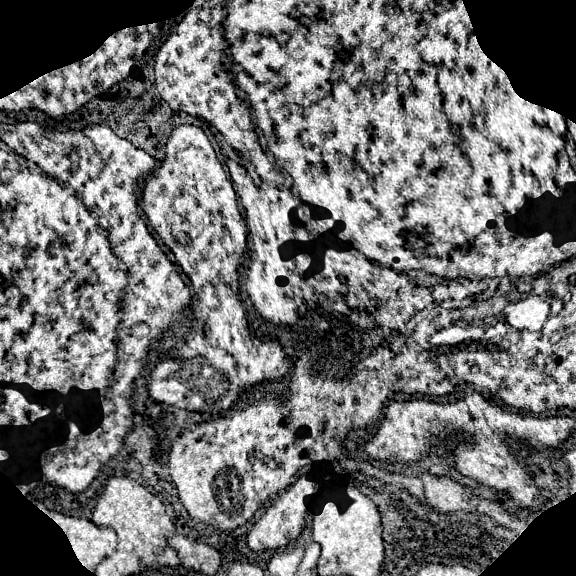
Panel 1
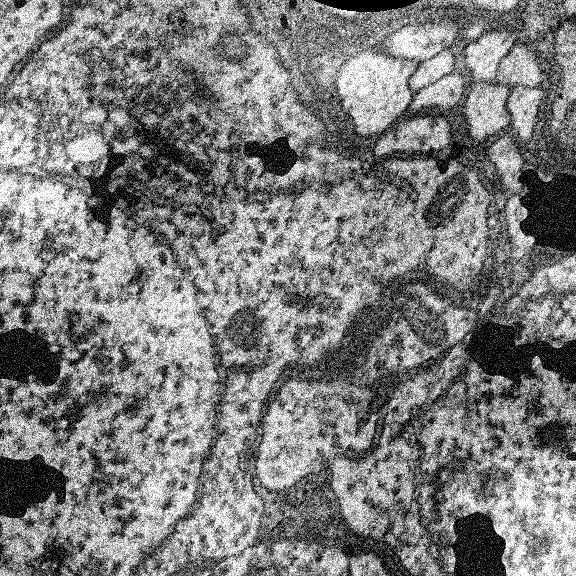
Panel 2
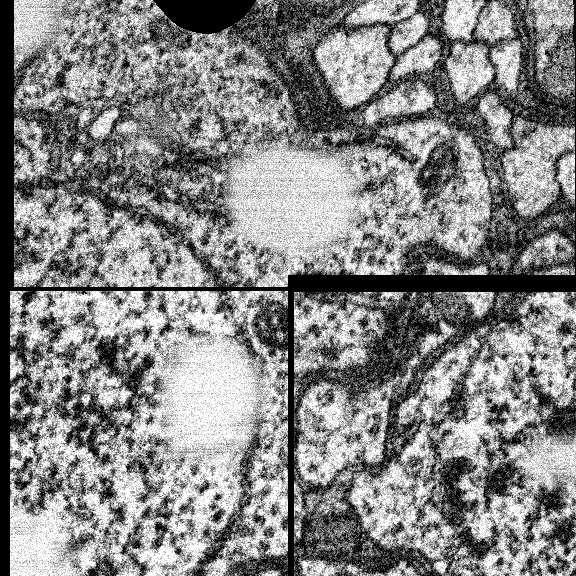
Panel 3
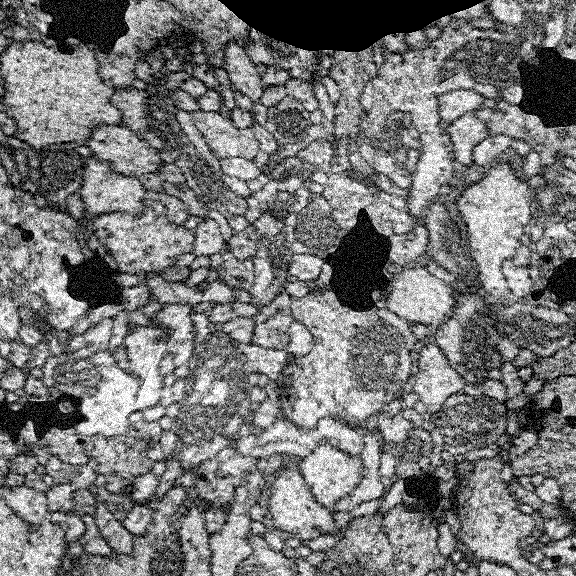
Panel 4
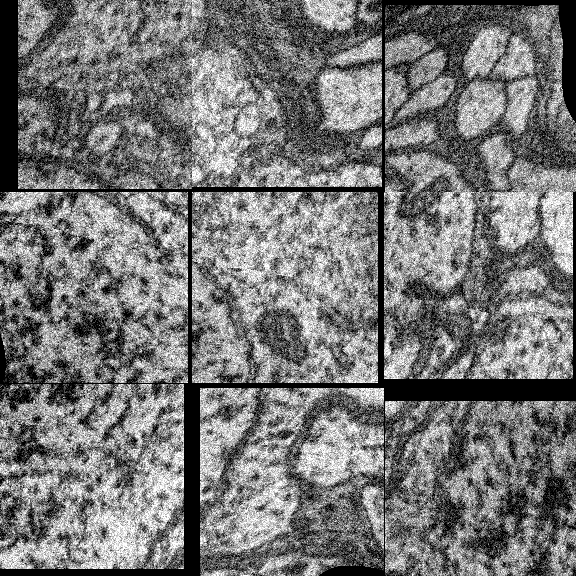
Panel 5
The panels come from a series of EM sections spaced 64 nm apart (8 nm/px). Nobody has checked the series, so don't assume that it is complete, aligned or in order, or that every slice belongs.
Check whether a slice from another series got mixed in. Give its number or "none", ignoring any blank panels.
4

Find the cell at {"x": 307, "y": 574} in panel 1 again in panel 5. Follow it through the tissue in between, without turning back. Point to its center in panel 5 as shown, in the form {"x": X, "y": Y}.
{"x": 431, "y": 67}

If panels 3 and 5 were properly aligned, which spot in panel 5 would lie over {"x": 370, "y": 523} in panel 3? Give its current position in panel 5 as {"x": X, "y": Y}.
{"x": 377, "y": 522}

